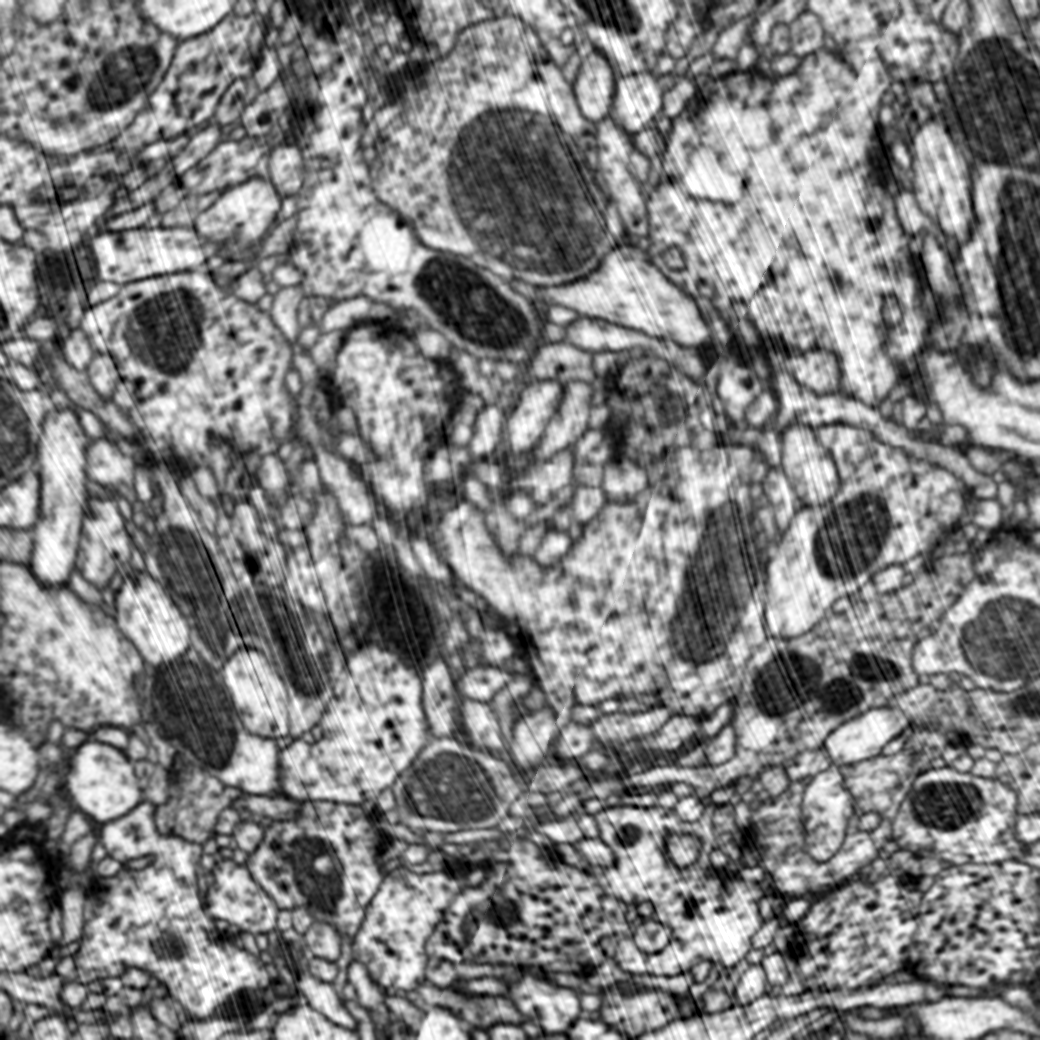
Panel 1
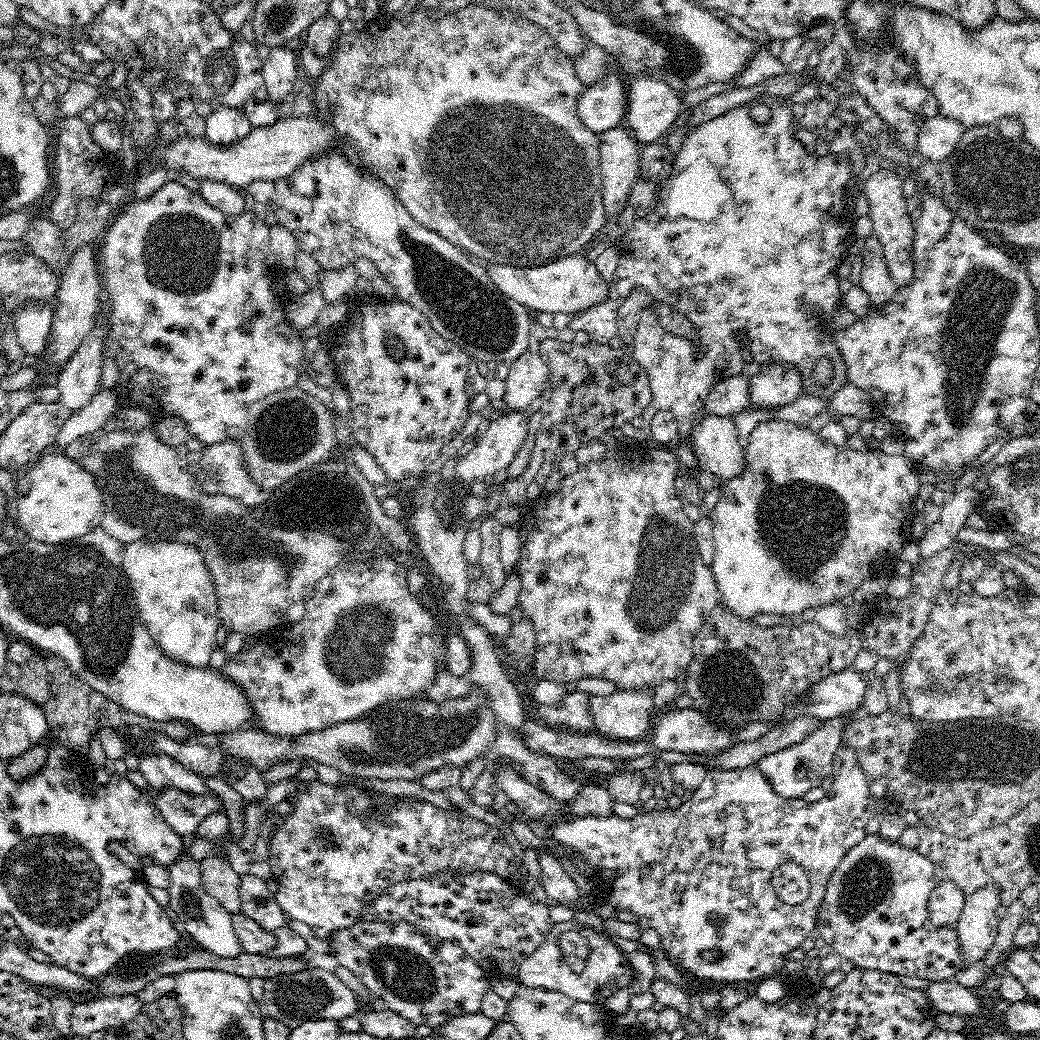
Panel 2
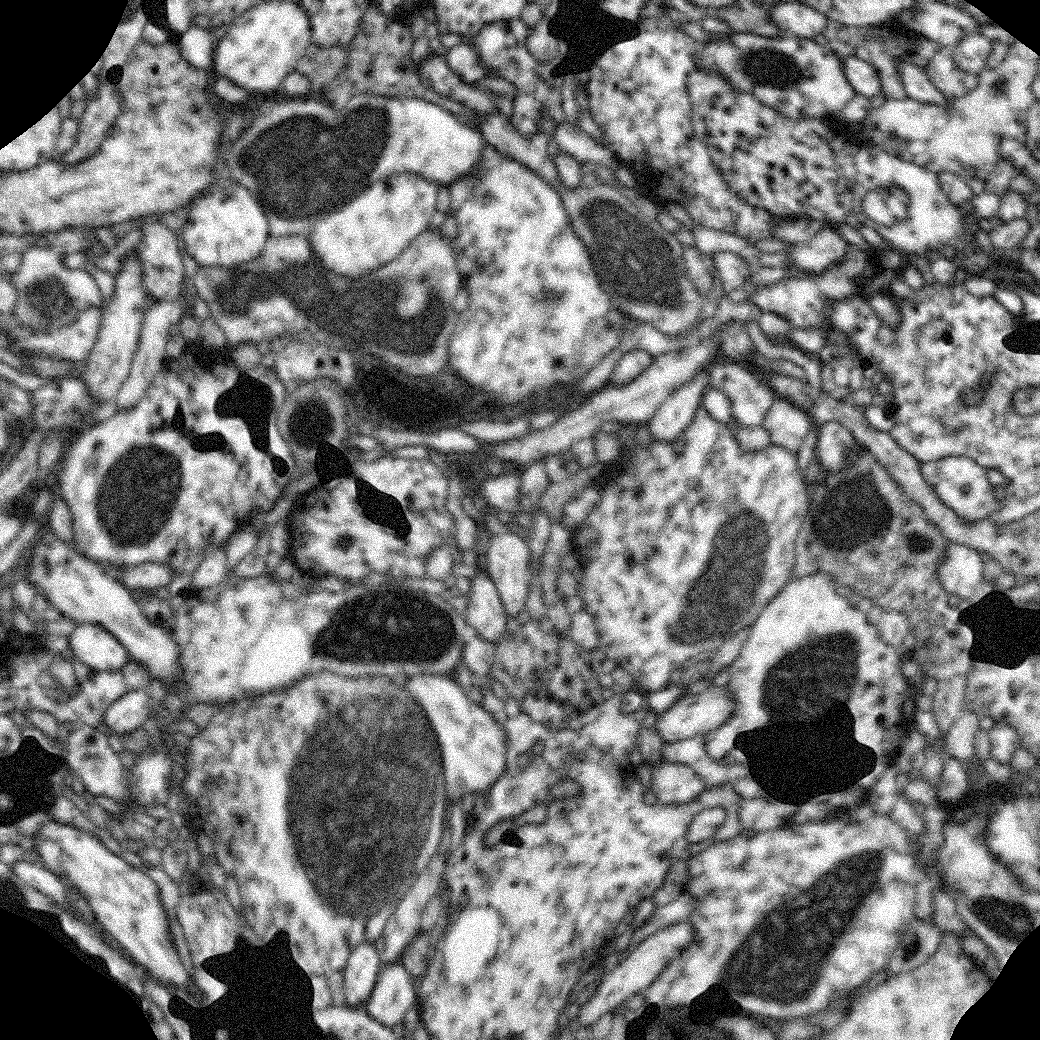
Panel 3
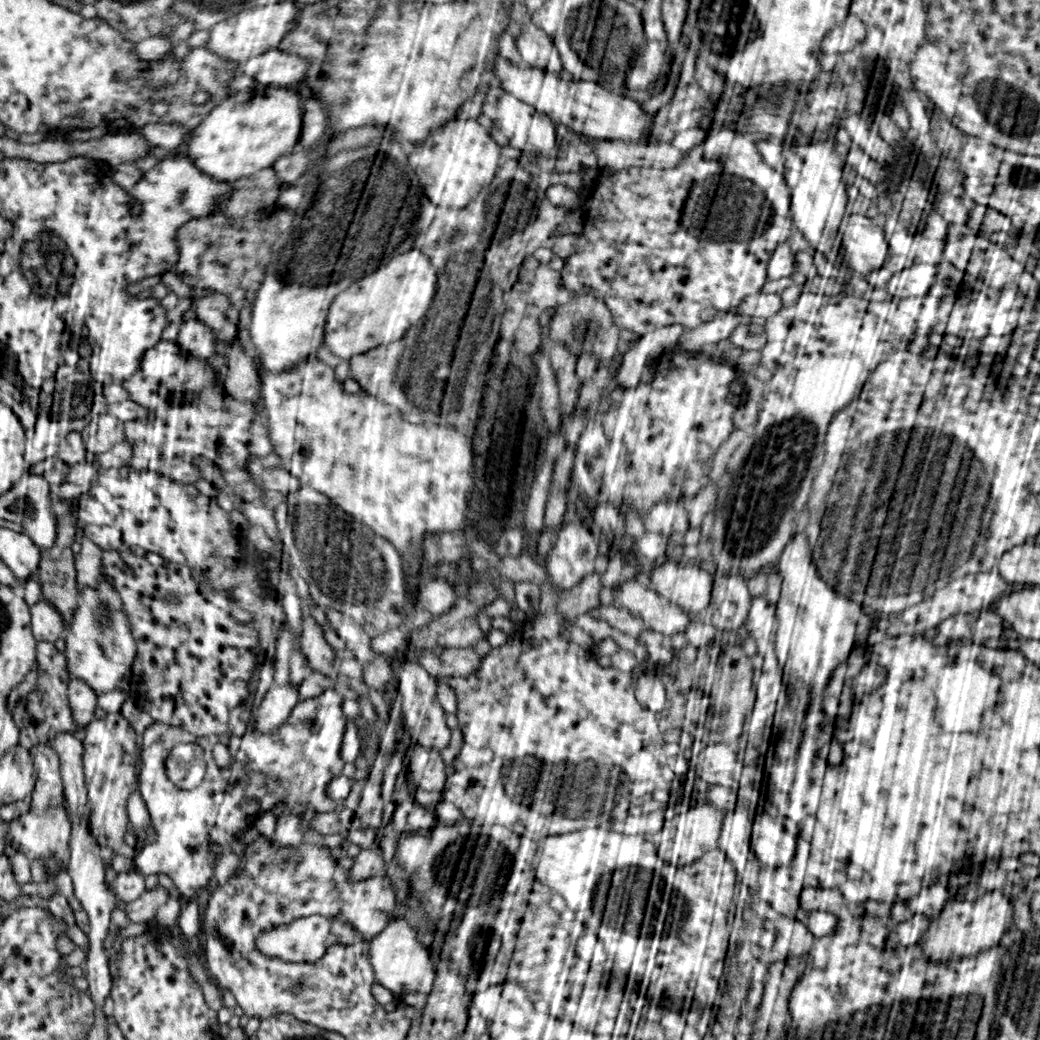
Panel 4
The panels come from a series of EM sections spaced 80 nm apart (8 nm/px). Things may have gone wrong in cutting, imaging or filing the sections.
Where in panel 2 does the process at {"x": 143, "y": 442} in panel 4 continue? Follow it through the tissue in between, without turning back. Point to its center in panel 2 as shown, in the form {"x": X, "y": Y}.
{"x": 180, "y": 810}

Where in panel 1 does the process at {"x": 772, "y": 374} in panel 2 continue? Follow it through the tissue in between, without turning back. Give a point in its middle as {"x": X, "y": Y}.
{"x": 820, "y": 370}

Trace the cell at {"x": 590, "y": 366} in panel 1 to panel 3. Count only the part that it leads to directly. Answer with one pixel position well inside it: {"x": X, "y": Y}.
{"x": 478, "y": 658}

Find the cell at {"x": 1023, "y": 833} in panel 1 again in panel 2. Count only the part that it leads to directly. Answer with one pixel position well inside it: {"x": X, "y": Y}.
{"x": 946, "y": 905}

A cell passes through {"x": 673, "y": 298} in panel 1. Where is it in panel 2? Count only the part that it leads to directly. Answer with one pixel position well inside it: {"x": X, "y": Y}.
{"x": 569, "y": 286}

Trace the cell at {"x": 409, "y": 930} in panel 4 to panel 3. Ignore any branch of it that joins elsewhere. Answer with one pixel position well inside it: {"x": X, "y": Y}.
{"x": 961, "y": 481}

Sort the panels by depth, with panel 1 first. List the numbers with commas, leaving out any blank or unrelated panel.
1, 4, 3, 2

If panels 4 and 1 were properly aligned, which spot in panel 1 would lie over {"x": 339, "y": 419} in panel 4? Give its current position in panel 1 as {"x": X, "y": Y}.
{"x": 337, "y": 745}

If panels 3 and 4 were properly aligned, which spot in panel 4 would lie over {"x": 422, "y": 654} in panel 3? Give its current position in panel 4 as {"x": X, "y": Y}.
{"x": 770, "y": 533}

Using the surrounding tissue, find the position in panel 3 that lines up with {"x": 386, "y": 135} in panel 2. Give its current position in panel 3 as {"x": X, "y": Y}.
{"x": 257, "y": 744}

